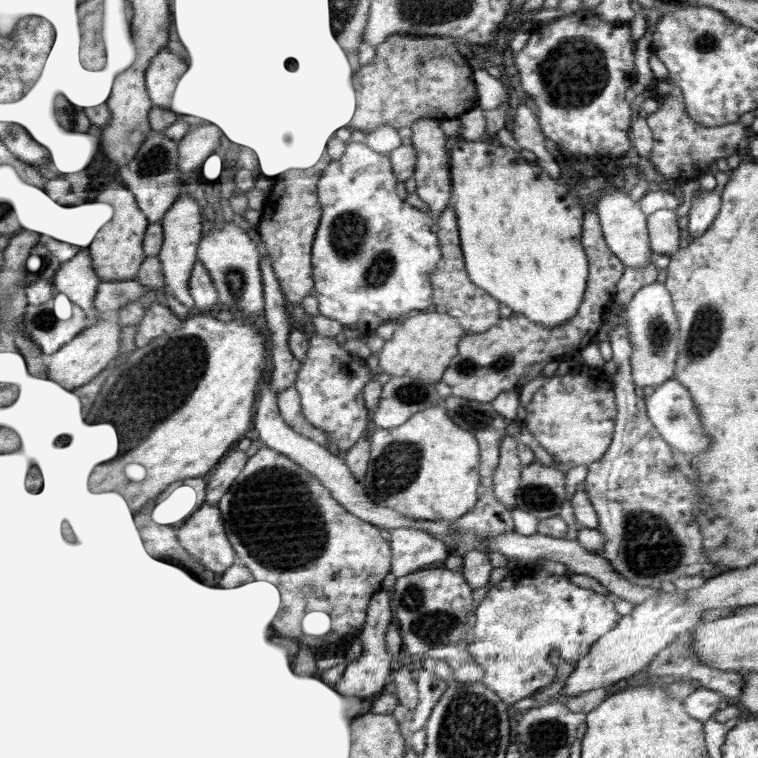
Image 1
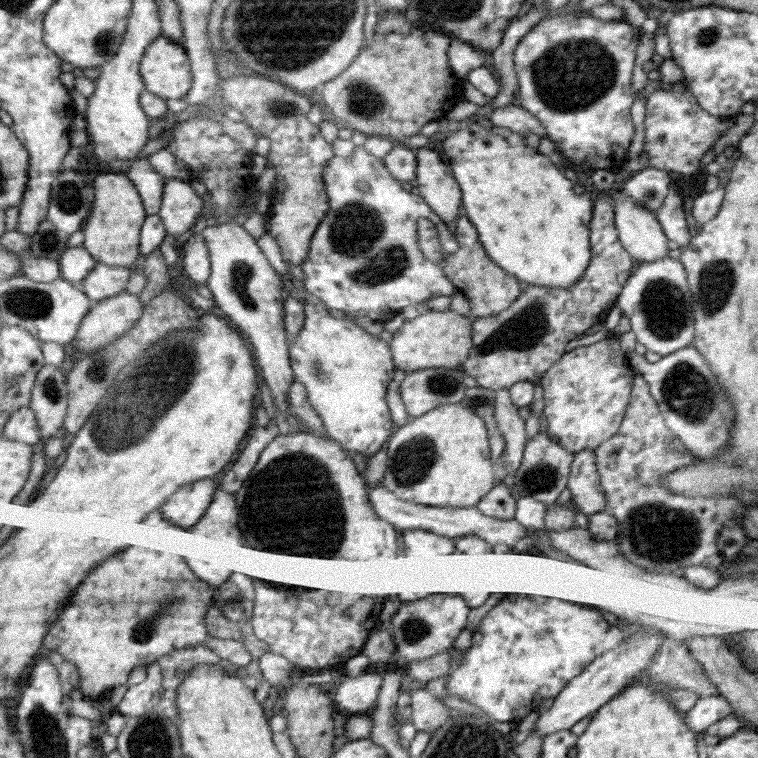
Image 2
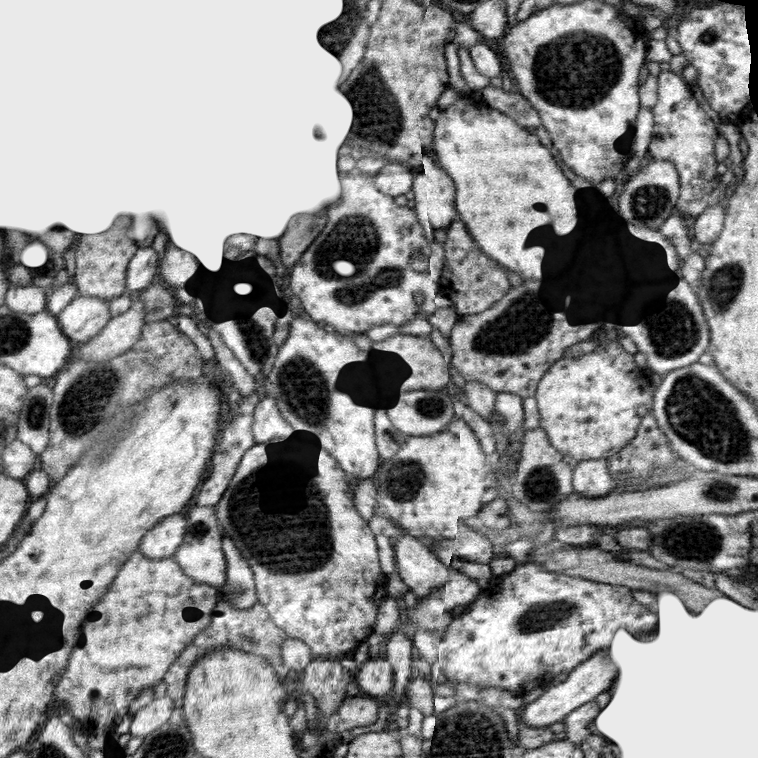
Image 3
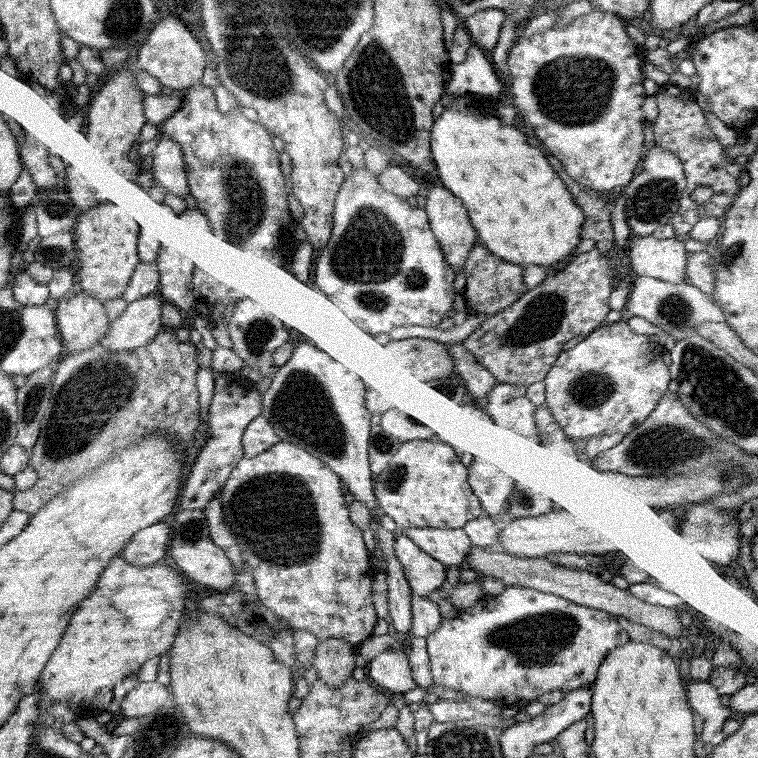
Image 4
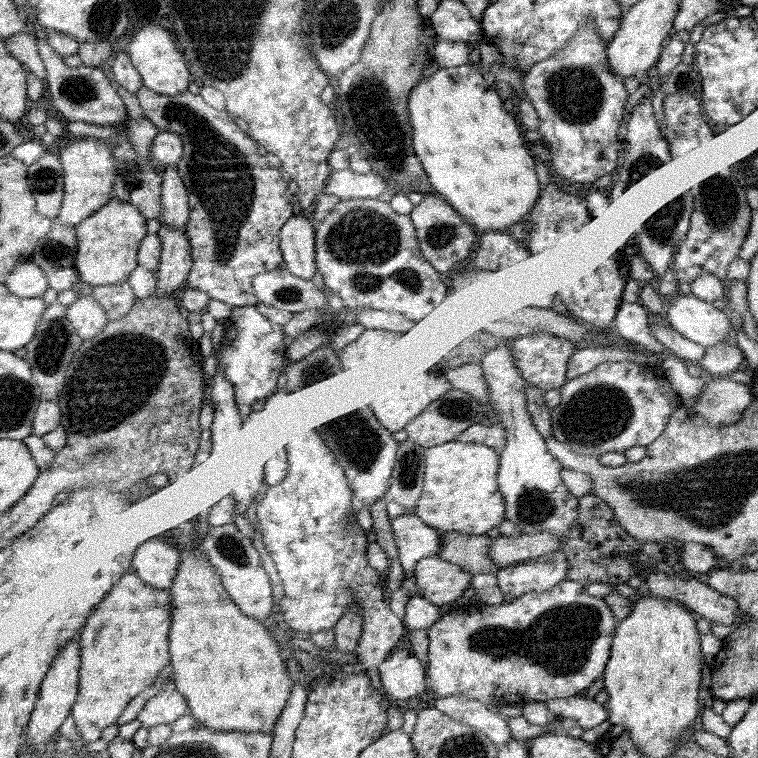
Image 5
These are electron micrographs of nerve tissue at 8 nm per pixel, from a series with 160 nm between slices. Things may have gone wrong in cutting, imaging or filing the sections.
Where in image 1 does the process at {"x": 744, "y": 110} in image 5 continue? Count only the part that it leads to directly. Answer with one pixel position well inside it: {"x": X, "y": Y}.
{"x": 725, "y": 70}

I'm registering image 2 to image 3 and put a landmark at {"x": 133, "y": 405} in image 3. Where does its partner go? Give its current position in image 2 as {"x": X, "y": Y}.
{"x": 151, "y": 377}

